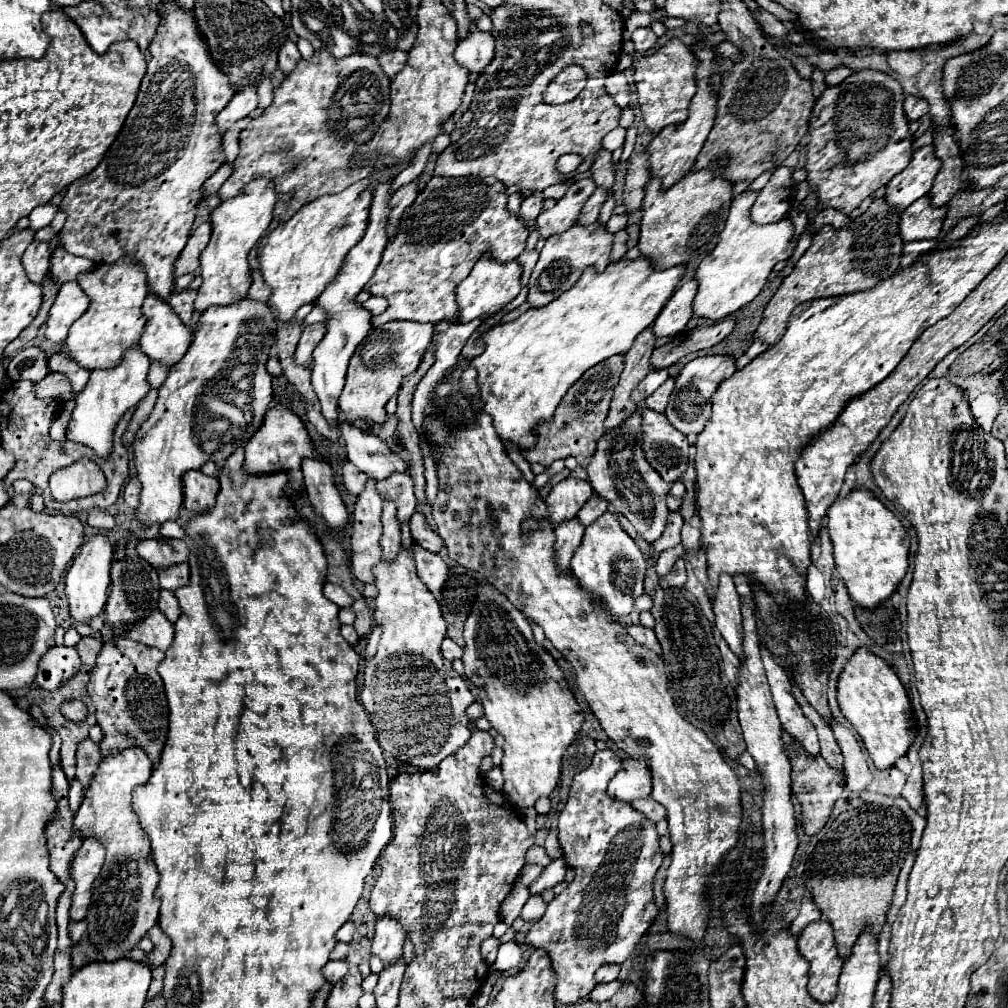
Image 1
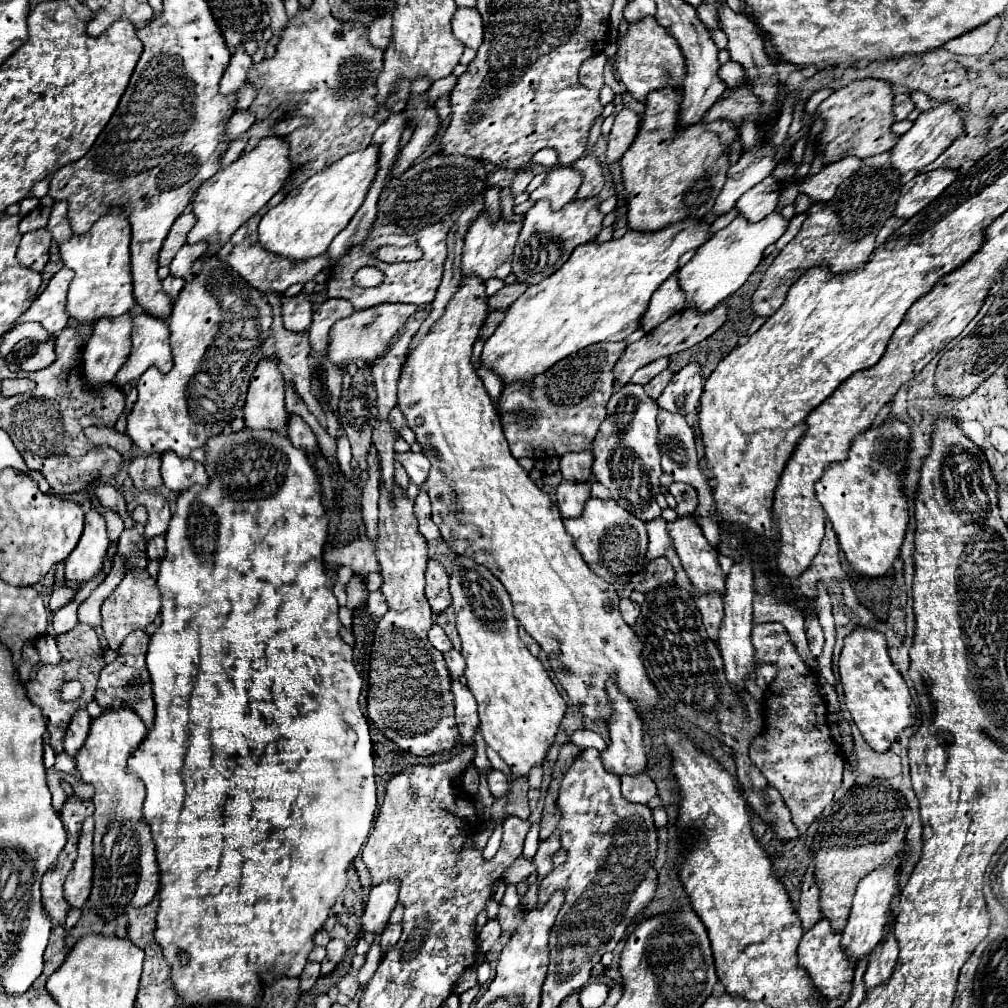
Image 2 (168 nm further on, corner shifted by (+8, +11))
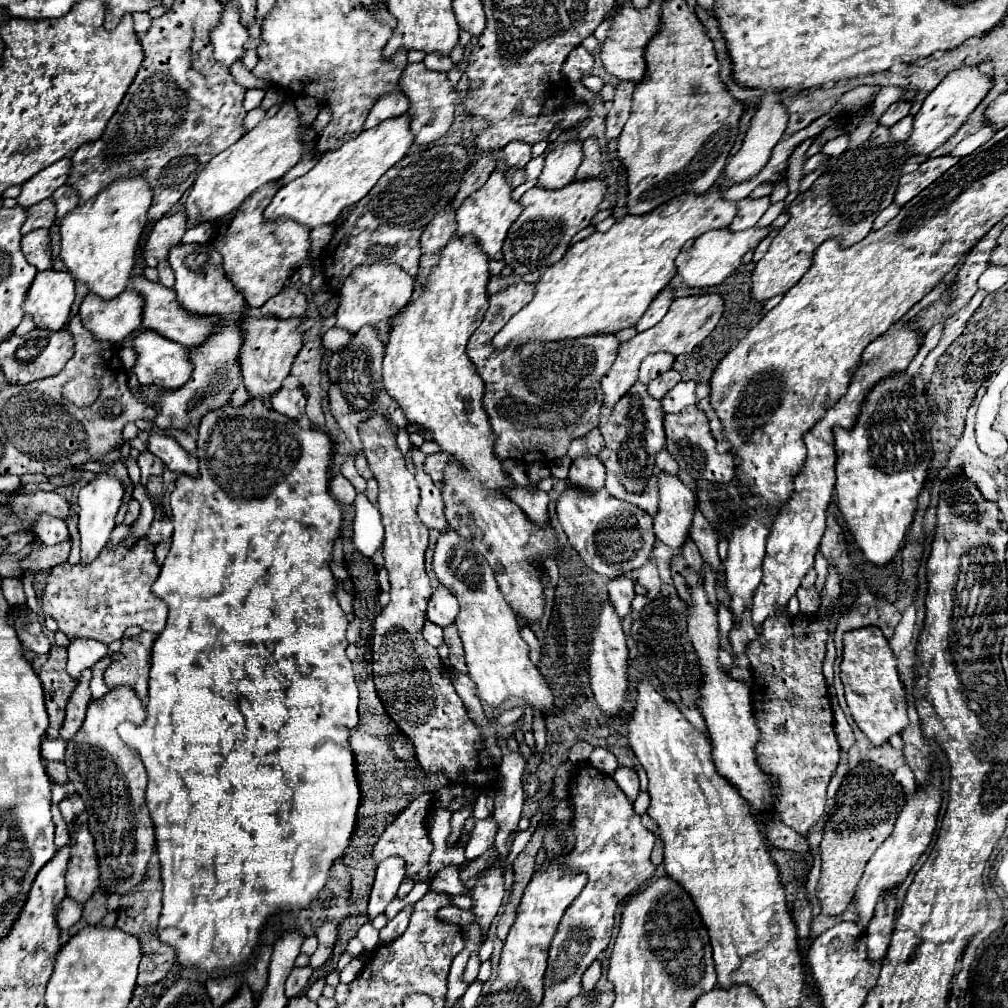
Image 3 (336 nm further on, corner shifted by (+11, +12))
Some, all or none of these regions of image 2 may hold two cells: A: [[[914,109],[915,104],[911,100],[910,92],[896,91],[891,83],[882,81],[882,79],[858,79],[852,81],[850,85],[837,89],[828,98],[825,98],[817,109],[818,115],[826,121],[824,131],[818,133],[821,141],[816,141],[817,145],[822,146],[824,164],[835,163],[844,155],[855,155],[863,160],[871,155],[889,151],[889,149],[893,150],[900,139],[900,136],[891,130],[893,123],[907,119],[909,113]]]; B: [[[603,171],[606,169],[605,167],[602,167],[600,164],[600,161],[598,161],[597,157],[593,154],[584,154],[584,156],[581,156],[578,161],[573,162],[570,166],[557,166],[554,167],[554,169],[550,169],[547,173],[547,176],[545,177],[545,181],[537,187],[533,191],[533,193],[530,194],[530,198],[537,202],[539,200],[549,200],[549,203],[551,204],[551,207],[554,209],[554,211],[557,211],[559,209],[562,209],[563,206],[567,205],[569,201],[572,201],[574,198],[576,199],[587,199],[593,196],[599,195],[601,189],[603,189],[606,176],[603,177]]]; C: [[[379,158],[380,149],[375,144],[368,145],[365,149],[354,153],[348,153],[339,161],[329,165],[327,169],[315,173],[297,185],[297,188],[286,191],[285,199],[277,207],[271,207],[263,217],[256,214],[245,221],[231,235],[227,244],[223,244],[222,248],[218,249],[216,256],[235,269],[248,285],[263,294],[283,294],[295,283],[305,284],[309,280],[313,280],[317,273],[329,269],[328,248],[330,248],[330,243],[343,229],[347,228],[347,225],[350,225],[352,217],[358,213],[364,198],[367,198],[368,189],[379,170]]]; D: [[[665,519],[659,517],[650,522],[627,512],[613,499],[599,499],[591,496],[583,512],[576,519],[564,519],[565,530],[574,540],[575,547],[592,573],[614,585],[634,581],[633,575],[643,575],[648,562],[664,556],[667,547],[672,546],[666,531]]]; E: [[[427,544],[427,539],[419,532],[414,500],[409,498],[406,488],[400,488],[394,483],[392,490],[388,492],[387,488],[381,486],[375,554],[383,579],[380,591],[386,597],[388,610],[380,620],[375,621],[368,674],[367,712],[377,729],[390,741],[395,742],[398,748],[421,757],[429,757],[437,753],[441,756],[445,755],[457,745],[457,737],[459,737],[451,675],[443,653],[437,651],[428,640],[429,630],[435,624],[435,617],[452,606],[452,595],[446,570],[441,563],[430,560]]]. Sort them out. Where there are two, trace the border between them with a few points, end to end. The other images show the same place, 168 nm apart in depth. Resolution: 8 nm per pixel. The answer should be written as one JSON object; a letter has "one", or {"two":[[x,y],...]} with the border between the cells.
{"A":{"two":[[896,91],[892,105],[892,113],[896,121]]},"B":{"two":[[569,166],[572,166],[582,174],[582,180],[575,193],[576,197]]},"C":{"two":[[262,217],[257,225],[257,239],[267,251],[286,256],[293,262],[327,252]]},"D":{"two":[[646,522],[645,528],[648,543],[645,560],[647,562]]},"E":{"two":[[429,559],[425,570],[423,590],[434,617]]}}

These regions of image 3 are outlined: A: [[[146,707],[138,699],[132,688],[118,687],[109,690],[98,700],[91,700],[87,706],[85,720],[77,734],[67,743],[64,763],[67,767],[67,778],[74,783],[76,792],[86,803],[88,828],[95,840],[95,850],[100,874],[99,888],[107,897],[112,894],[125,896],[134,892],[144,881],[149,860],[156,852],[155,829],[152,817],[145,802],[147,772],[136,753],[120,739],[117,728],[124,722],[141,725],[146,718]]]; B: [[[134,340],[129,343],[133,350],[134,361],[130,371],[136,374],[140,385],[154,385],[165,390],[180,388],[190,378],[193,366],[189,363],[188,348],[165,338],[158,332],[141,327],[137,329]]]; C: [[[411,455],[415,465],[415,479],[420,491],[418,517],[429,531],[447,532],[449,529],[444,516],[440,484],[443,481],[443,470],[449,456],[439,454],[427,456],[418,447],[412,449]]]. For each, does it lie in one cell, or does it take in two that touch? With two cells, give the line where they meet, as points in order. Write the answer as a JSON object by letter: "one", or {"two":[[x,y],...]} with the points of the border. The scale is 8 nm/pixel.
{"A":"one","B":"one","C":{"two":[[425,455],[421,469],[439,484]]}}

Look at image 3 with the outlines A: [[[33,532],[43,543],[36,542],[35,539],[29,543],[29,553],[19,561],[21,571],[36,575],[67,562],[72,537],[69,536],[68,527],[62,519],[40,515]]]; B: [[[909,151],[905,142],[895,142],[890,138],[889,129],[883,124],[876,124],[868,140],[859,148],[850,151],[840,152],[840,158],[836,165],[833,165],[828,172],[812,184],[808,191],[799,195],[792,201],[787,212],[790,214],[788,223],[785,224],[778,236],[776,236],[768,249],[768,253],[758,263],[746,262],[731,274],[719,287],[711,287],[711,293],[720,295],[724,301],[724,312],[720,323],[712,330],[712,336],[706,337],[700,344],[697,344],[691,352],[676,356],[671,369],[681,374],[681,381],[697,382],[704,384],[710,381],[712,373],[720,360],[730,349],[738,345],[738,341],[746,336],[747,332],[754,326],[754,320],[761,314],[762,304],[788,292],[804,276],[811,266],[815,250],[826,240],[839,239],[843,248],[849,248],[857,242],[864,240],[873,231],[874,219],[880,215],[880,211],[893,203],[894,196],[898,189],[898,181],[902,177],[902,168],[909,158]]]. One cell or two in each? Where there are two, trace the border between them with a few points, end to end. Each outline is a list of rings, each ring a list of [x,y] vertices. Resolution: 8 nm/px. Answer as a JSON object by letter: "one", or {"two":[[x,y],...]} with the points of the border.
{"A":{"two":[[69,537],[59,543],[42,543]]},"B":{"two":[[755,264],[750,274],[750,294],[751,299],[761,305]]}}

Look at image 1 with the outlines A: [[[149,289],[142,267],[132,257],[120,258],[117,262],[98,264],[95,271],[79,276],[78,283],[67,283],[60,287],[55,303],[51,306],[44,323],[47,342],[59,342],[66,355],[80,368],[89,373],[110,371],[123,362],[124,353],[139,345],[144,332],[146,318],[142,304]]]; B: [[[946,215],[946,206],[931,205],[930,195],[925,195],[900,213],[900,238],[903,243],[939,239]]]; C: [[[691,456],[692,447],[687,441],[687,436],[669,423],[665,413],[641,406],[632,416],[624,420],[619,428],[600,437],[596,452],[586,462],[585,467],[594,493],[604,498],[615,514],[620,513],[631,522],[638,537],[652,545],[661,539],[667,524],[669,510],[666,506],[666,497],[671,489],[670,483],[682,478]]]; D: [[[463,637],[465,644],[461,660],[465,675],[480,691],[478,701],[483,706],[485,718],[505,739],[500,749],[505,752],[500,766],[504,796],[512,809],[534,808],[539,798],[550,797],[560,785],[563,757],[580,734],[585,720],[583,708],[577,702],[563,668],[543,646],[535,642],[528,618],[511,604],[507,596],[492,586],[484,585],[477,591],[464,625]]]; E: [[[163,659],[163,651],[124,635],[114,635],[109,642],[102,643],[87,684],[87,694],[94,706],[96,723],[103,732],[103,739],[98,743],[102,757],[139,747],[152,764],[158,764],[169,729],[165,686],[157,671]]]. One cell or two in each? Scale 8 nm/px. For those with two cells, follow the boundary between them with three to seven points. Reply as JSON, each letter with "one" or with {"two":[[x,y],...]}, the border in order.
{"A":{"two":[[78,282],[80,288],[89,298],[88,308],[69,327],[62,345]]},"B":"one","C":{"two":[[639,409],[642,431],[641,449],[646,461],[669,483]]},"D":"one","E":"one"}

